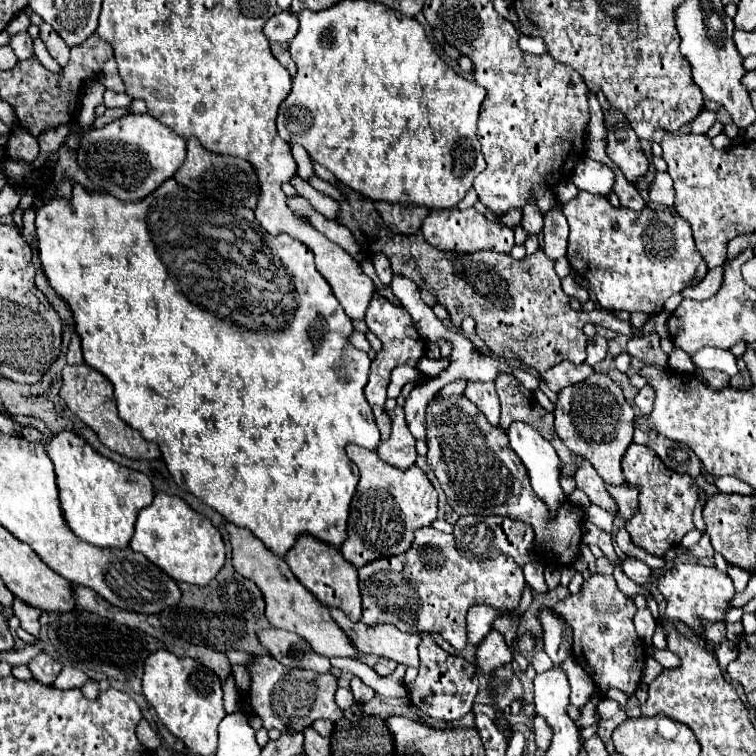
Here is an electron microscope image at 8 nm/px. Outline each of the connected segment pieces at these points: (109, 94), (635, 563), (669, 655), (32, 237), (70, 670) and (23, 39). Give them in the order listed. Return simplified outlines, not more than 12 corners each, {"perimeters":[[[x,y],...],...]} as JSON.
{"perimeters":[[[116,91],[104,93],[106,107],[128,107],[134,99]],[[632,559],[624,561],[624,571],[638,585],[652,579],[646,563]],[[652,647],[654,657],[662,667],[678,667],[678,655],[668,649]],[[34,207],[24,211],[24,237],[36,243]],[[64,667],[58,673],[54,687],[82,687],[90,677],[74,667]],[[26,31],[12,35],[8,45],[18,59],[34,57]]]}

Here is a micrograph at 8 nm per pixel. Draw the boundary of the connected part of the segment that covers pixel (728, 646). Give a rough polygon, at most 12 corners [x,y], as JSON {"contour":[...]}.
{"contour":[[730,641],[716,647],[720,669],[726,671],[728,663],[736,659],[738,649]]}

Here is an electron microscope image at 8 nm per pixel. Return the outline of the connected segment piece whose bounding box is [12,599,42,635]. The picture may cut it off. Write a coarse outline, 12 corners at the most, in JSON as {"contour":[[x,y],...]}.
{"contour":[[14,599],[12,609],[22,629],[32,635],[40,631],[42,611]]}

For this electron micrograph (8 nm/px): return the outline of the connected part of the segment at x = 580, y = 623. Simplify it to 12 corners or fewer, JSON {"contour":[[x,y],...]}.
{"contour":[[592,575],[554,611],[598,691],[578,725],[596,723],[604,689],[634,695],[646,661],[634,603]]}

